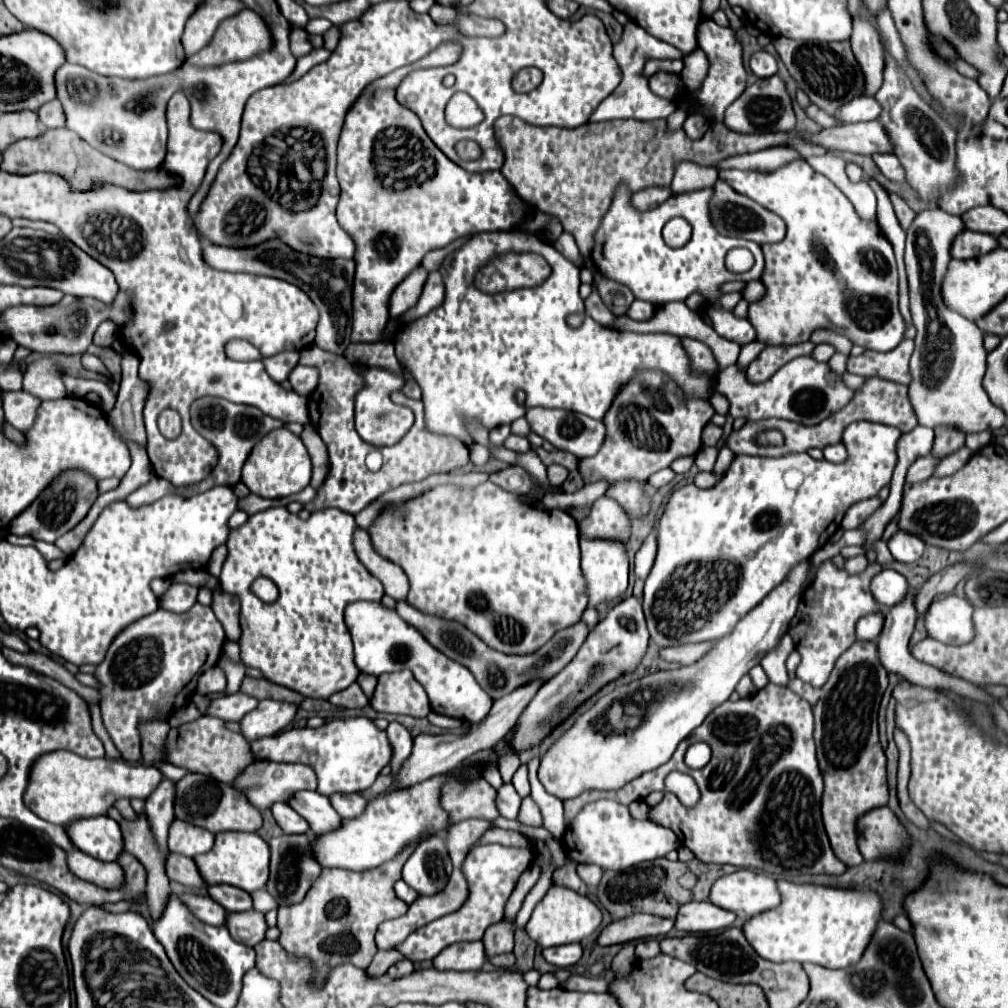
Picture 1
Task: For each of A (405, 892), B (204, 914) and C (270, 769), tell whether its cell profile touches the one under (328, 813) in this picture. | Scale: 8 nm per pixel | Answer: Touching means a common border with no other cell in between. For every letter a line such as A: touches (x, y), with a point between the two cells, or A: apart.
A: apart
B: apart
C: touches (300, 790)

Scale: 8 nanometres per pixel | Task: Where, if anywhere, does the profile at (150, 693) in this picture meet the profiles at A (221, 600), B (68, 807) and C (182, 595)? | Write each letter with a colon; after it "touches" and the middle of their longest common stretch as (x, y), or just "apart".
A: touches (219, 622)
B: touches (129, 761)
C: touches (176, 612)

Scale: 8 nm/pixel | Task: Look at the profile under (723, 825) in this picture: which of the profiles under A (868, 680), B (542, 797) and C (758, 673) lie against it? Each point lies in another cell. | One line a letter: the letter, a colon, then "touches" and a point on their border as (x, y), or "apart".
A: touches (821, 774)
B: touches (563, 812)
C: touches (763, 687)

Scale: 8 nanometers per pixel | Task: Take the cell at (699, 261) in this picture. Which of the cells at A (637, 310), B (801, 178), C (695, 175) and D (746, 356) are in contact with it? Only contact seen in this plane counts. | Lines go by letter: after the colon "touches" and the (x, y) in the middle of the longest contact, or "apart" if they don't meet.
A: touches (646, 301)
B: touches (764, 261)
C: touches (693, 190)
D: touches (748, 342)

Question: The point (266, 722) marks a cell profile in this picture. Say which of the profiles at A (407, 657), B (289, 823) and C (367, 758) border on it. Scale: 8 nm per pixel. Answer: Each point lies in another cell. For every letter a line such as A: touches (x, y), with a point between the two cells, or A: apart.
A: apart
B: apart
C: touches (268, 736)

